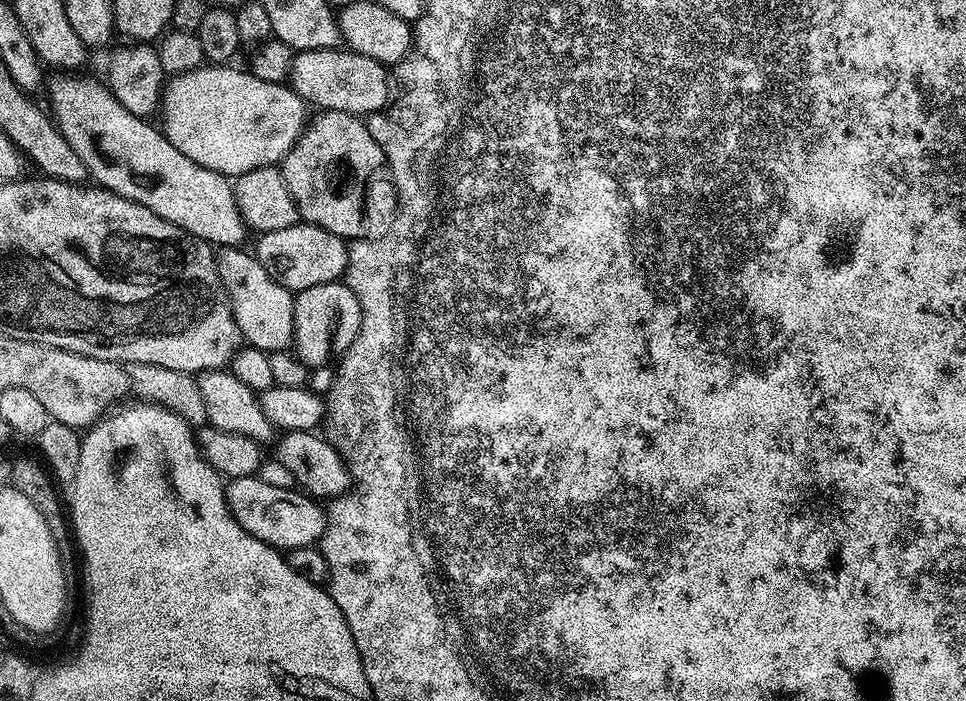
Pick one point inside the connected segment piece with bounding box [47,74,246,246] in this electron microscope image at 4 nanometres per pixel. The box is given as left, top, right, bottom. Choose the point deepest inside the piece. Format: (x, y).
(132, 158)

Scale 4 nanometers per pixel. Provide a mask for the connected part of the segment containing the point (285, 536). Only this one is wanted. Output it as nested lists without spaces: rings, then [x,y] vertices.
[[[259,475],[228,480],[224,486],[224,501],[228,503],[234,522],[238,522],[246,534],[277,550],[315,545],[324,533],[326,514],[321,505],[320,508],[316,505],[319,503],[313,497],[300,490],[281,490],[278,486],[269,486],[260,480]]]

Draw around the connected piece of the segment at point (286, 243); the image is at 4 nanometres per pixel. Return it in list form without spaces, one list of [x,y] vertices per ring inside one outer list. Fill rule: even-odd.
[[[297,222],[286,226],[286,230],[263,233],[257,240],[260,241],[257,242],[256,248],[254,247],[256,261],[264,267],[266,274],[270,274],[272,280],[286,286],[288,291],[293,294],[306,290],[310,286],[325,284],[331,280],[339,281],[348,265],[348,244],[341,237],[330,234],[313,224]]]

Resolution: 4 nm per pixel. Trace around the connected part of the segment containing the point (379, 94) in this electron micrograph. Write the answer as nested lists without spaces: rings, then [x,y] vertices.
[[[323,48],[322,50],[306,50],[305,52],[297,52],[292,57],[292,65],[288,70],[287,83],[290,87],[304,99],[305,105],[311,106],[313,109],[323,110],[325,112],[345,112],[351,116],[359,116],[361,118],[367,118],[374,112],[383,112],[387,109],[390,103],[390,95],[388,96],[388,80],[390,84],[390,72],[385,65],[379,64],[374,58],[366,58],[362,54],[357,52],[350,52],[347,50],[337,50],[336,48]]]

